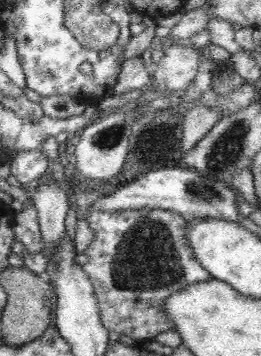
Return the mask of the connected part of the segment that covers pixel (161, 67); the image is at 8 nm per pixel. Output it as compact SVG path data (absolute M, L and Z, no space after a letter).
M173 44L164 49L164 55L154 66L153 80L162 88L181 93L198 72L201 50Z

